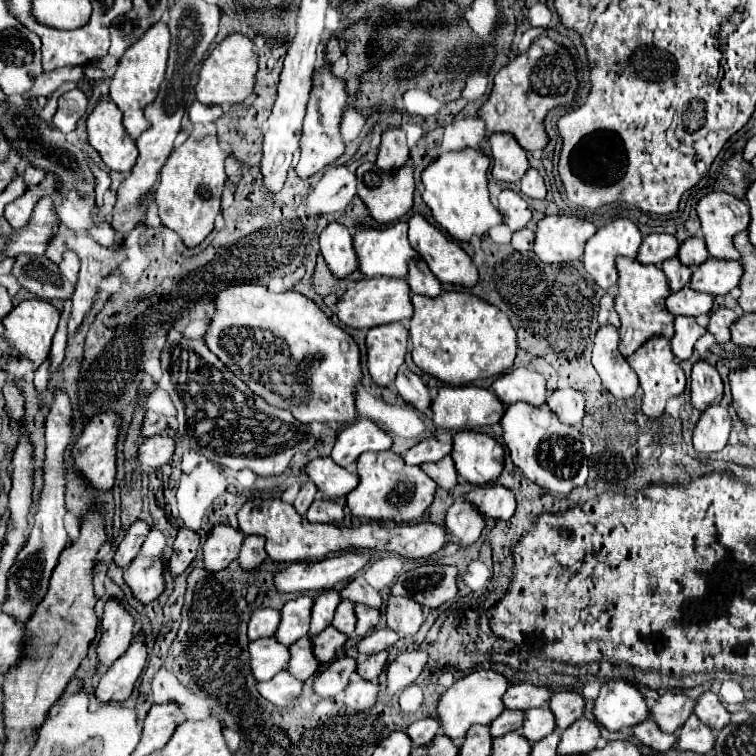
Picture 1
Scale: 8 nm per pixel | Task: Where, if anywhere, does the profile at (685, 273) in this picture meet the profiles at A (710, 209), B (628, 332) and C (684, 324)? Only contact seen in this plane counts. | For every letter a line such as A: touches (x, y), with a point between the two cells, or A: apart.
A: apart
B: touches (666, 277)
C: apart

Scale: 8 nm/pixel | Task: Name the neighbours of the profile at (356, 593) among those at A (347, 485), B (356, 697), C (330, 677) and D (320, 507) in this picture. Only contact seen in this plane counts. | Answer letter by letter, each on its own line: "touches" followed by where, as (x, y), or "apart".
A: apart
B: apart
C: apart
D: apart

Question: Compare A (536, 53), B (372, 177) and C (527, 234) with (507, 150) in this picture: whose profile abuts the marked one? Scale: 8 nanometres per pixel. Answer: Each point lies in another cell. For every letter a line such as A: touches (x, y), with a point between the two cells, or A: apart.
A: touches (513, 138)
B: apart
C: apart

